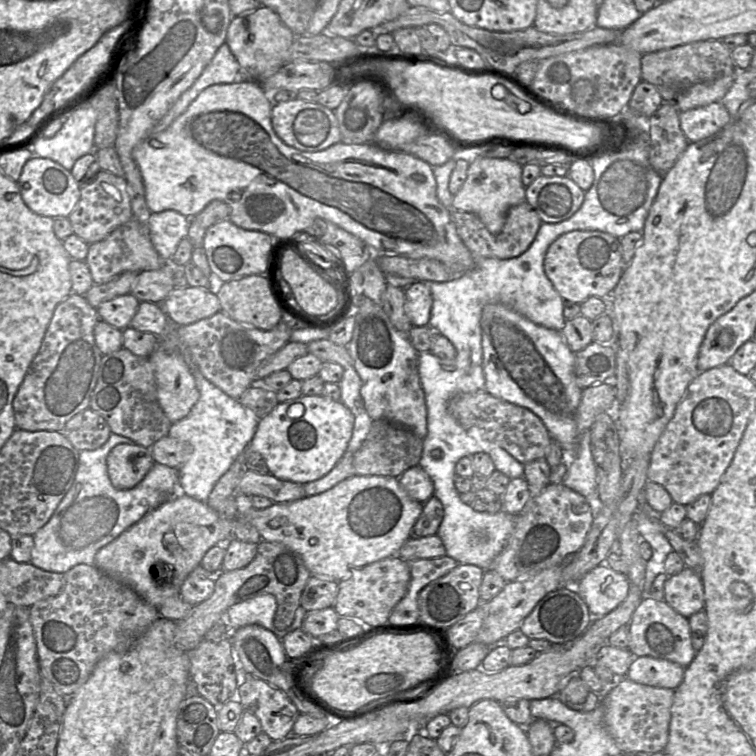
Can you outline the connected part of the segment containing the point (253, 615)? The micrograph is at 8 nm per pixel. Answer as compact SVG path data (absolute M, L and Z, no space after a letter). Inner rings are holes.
M263 594L230 607L226 613L226 624L231 631L247 625L259 625L271 631L279 639L302 628L307 613L302 606L297 609L293 623L283 630L278 630L274 625L276 610L275 597L271 594Z

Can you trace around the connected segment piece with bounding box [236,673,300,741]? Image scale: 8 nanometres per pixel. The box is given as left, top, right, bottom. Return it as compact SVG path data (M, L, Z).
M245 673L245 682L237 687L244 711L253 713L260 721L262 731L273 741L292 735L300 713L289 697L269 683Z

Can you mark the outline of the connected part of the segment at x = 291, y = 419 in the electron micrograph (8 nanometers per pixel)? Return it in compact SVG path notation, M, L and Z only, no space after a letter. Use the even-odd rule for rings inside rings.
M323 395L300 396L278 403L262 419L246 448L261 454L274 477L305 485L327 475L341 460L351 440L355 417L341 402Z

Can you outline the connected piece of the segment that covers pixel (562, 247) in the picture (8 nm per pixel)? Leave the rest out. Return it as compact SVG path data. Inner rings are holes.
M574 230L559 236L548 247L543 263L544 272L565 302L580 304L590 297L607 299L610 296L626 266L622 261L619 239L597 230Z

